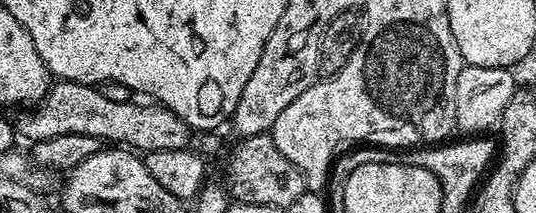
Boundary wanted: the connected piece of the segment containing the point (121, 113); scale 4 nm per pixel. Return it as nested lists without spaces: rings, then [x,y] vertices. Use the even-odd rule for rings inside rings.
[[[56,81],[47,91],[42,102],[34,107],[32,114],[27,114],[17,122],[20,135],[31,138],[32,143],[40,142],[53,136],[93,136],[107,144],[122,144],[135,152],[148,150],[186,150],[192,145],[193,131],[187,122],[168,110],[162,104],[138,106],[132,100],[117,104],[109,100],[102,89],[85,82]]]

